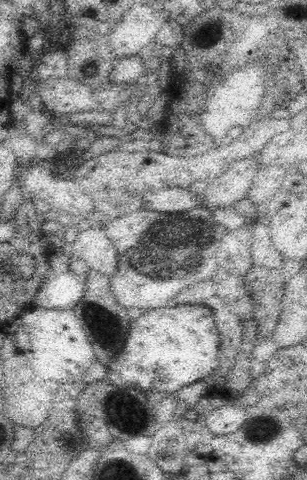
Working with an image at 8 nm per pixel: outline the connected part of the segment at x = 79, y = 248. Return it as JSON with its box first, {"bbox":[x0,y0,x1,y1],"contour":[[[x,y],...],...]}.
{"bbox":[69,227,118,277],"contour":[[[101,227],[87,228],[83,232],[79,232],[70,242],[69,248],[72,258],[79,263],[81,269],[93,270],[107,277],[115,274],[118,270],[117,249]]]}

